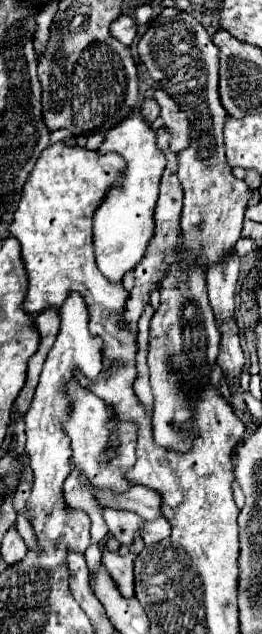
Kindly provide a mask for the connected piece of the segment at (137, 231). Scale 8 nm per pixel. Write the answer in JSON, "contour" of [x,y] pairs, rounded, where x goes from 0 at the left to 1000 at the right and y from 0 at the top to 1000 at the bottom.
{"contour":[[[504,175],[443,203],[405,207],[382,241],[450,241],[481,251],[489,270],[466,292],[427,298],[359,339],[359,396],[389,434],[420,443],[466,443],[473,431],[511,424],[588,371],[588,326],[603,317],[611,279],[634,267],[634,248],[595,232],[595,207],[550,191],[534,175]]]}

